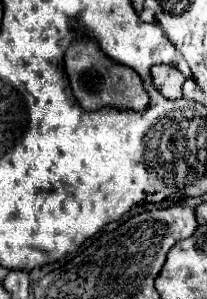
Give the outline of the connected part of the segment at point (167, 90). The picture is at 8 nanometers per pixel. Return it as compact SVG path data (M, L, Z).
M154 66L152 68L152 80L162 96L166 98L180 98L182 96L182 84L184 76L176 66Z

